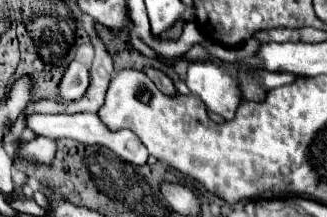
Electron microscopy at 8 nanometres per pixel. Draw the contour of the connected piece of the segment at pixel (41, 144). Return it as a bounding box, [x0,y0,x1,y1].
[19,137,57,165]

